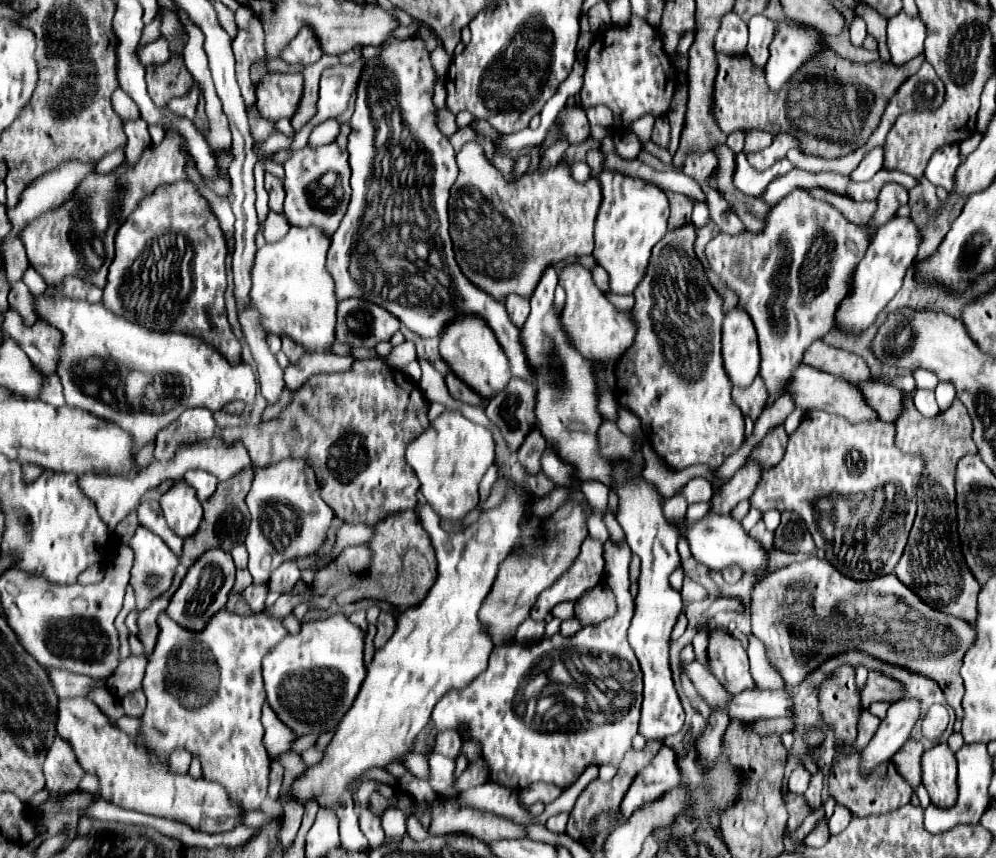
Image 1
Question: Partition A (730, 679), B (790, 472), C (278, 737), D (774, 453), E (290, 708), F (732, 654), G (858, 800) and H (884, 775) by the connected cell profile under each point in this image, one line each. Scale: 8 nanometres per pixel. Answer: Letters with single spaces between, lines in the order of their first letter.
A F
B
C
D
E
G H

